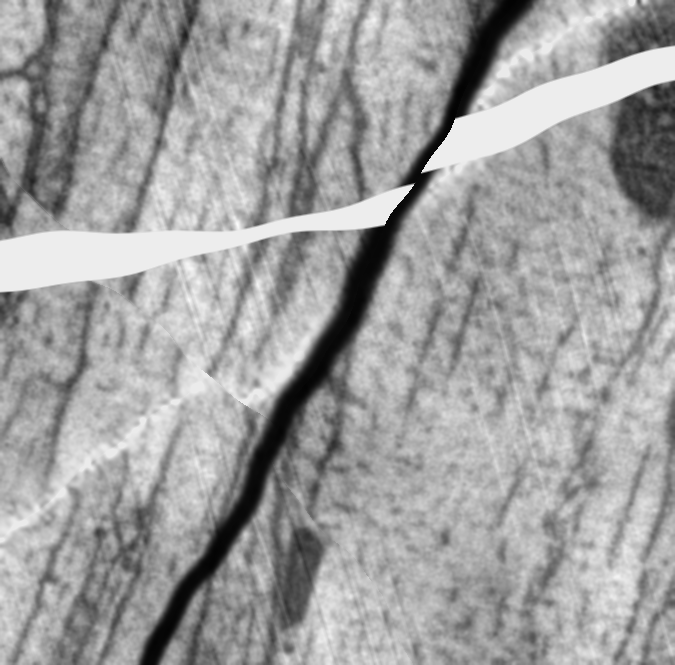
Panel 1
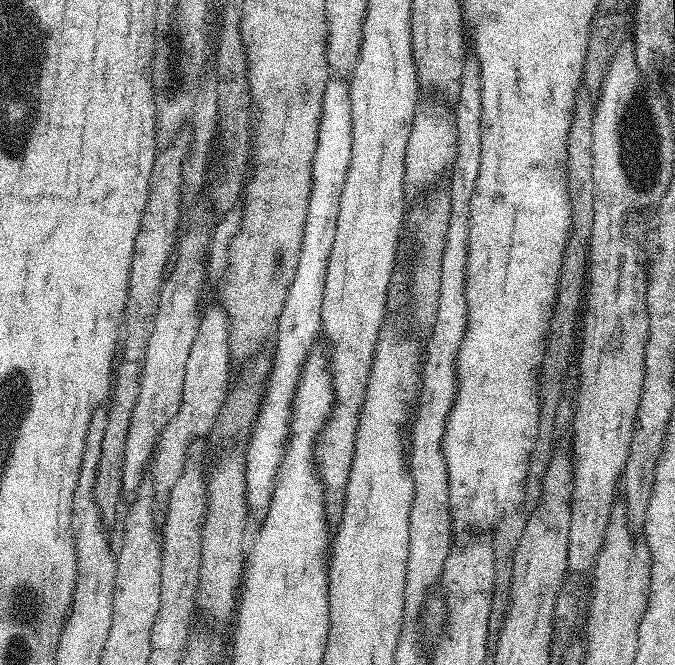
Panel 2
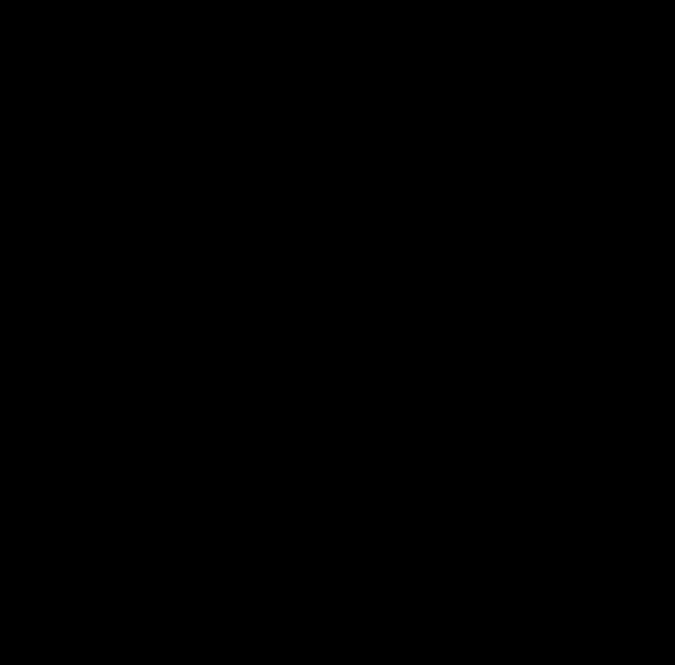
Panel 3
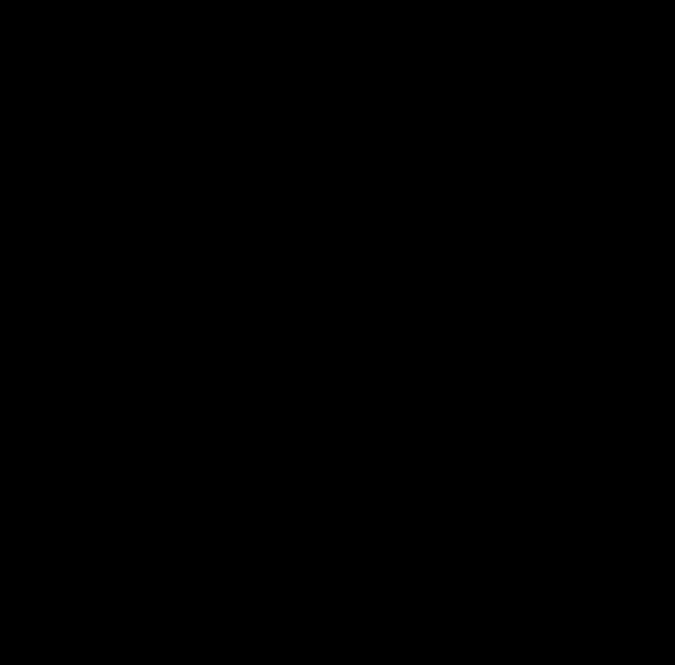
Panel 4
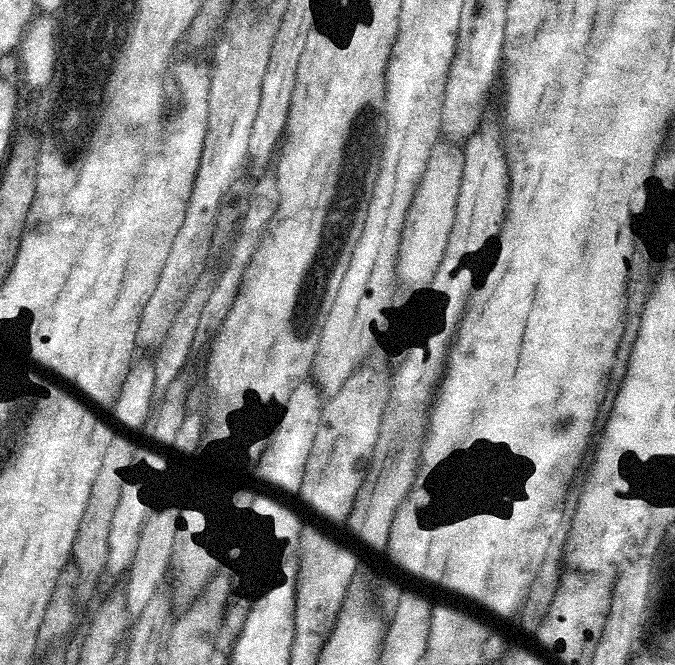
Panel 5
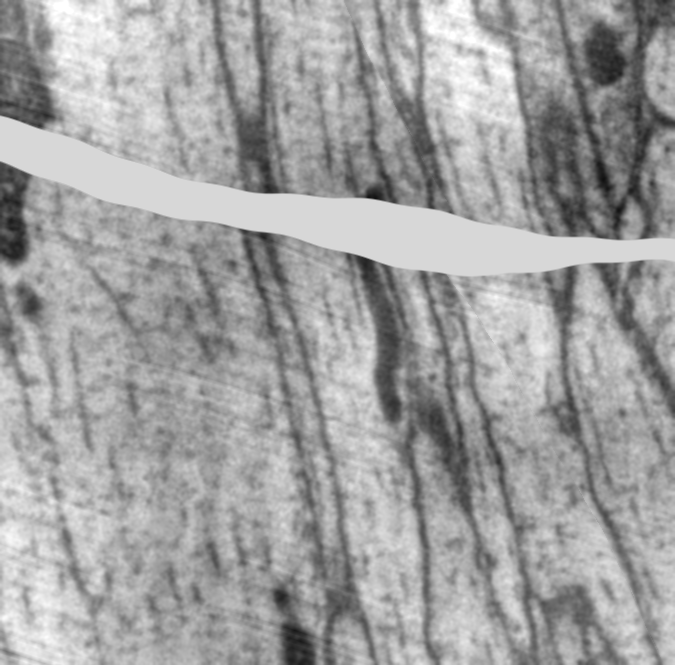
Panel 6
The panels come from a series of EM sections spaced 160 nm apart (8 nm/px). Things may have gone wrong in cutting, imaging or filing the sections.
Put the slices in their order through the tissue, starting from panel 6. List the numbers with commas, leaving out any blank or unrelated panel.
6, 1, 5, 2

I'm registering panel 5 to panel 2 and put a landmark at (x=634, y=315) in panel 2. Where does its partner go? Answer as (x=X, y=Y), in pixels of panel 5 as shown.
(x=652, y=421)

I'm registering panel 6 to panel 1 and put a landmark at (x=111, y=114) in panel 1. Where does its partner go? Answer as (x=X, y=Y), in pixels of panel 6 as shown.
(x=568, y=117)

